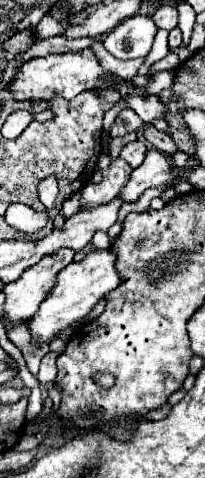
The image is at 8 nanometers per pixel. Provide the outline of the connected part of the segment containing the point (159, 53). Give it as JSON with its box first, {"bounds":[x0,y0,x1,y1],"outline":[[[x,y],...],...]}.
{"bounds":[138,29,169,75],"outline":[[[164,29],[158,30],[153,42],[152,50],[150,51],[150,54],[145,57],[144,64],[141,66],[138,74],[148,75],[149,67],[169,53],[168,35],[168,31]]]}

